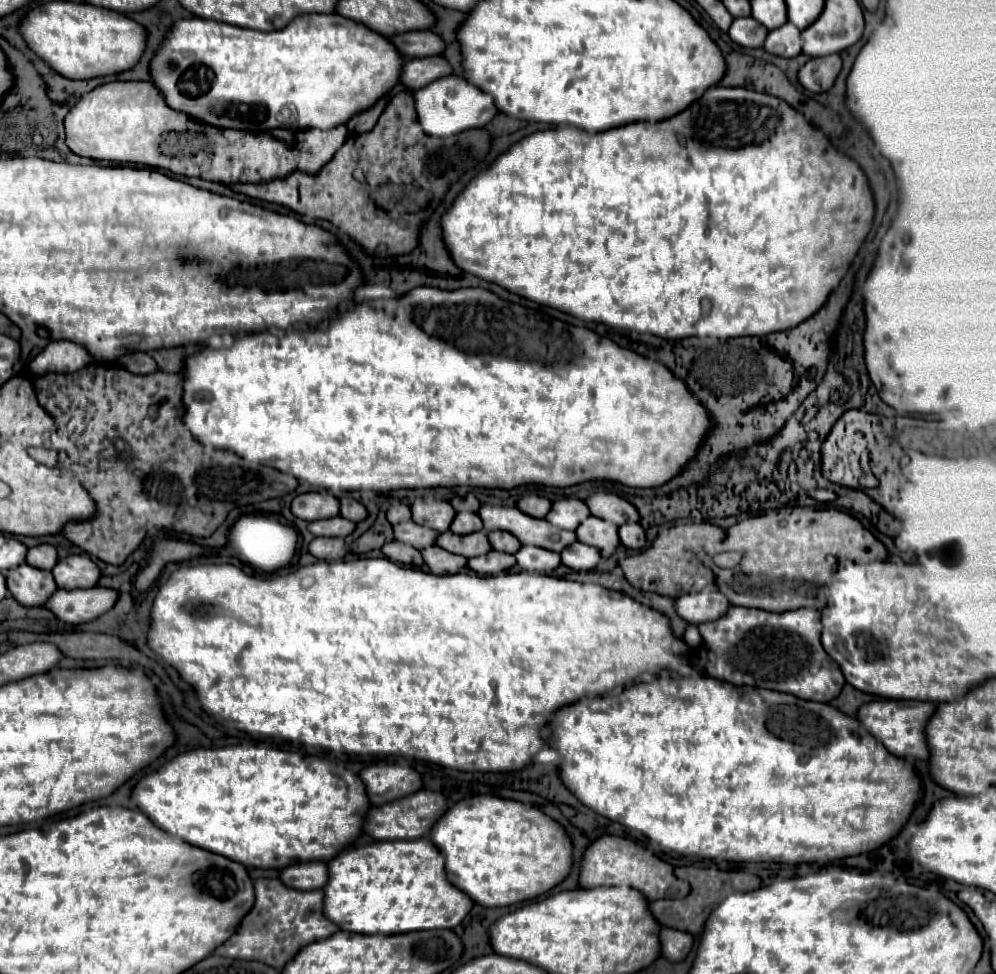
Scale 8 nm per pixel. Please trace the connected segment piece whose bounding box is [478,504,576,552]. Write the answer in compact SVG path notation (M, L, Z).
M484 504L478 514L484 522L486 532L506 530L514 534L524 546L538 546L552 552L562 552L572 542L576 542L576 532L556 528L548 520L534 520L518 508Z

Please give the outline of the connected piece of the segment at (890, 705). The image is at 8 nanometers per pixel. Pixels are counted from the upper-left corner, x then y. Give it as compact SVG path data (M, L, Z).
M878 700L862 706L858 710L858 720L874 734L894 756L904 756L912 760L928 760L930 748L926 742L926 722L936 710L934 702L916 702L916 700Z

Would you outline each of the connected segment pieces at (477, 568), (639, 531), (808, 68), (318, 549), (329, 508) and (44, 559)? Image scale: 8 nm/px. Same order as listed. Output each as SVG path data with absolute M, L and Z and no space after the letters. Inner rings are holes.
M496 550L488 552L486 556L468 560L468 568L472 568L478 574L498 574L498 572L510 570L514 564L516 564L516 558L512 554L504 554Z
M622 524L620 526L620 540L630 550L644 550L646 548L646 532L640 524Z
M828 54L828 56L822 56L822 58L808 60L802 66L798 78L800 78L800 84L806 90L826 92L834 86L834 80L840 74L840 70L842 70L840 54Z
M314 538L310 544L310 554L320 560L342 560L348 554L348 548L342 538Z
M308 492L292 500L292 512L294 516L308 522L334 518L340 514L340 502L328 492Z
M50 544L34 546L28 550L28 556L26 556L26 564L40 568L40 570L52 570L56 566L56 562L58 562L58 552Z

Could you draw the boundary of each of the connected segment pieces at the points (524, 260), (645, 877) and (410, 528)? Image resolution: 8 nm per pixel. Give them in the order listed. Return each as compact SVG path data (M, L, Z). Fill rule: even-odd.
M714 86L674 118L662 122L634 122L596 134L570 124L542 123L550 125L548 129L552 130L545 129L526 136L464 188L442 218L444 240L454 262L464 272L496 282L518 296L558 308L584 322L630 328L636 332L656 334L660 338L763 337L770 332L794 328L824 306L832 288L850 268L874 220L874 196L862 168L854 164L858 170L856 178L848 178L848 162L838 160L838 150L826 140L826 134L804 120L804 114L776 96L746 88ZM704 300L710 300L708 312L702 306Z
M606 834L598 838L584 854L582 870L580 870L580 886L582 888L598 888L598 886L632 886L642 890L642 894L652 902L660 898L684 898L690 894L690 884L678 880L674 876L674 868L660 860L652 850L648 850L638 840L628 840L622 836Z
M406 522L406 524L394 526L394 536L396 536L396 540L400 540L404 544L410 544L418 550L424 550L424 548L434 546L436 538L440 534L428 526L420 526L420 524L414 526L414 522Z

